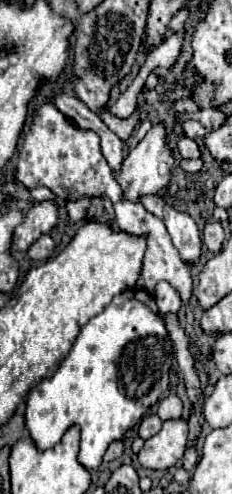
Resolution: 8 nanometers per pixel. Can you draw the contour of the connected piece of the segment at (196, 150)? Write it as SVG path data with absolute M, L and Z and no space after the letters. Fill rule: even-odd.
M185 136L178 141L177 151L183 159L197 159L201 157L201 151L197 142Z

